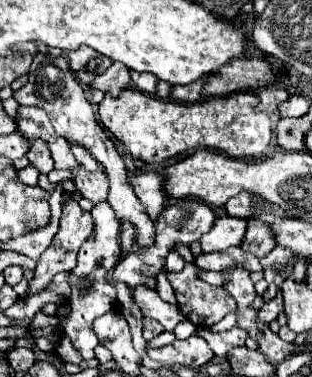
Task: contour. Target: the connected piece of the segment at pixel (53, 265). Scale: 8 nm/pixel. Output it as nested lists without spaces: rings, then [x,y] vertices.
[[[68,200],[62,206],[60,228],[52,244],[38,258],[36,276],[30,280],[32,292],[44,290],[58,272],[72,270],[76,266],[76,254],[86,238],[90,238],[90,230],[94,230],[90,212],[84,212],[78,202]]]

